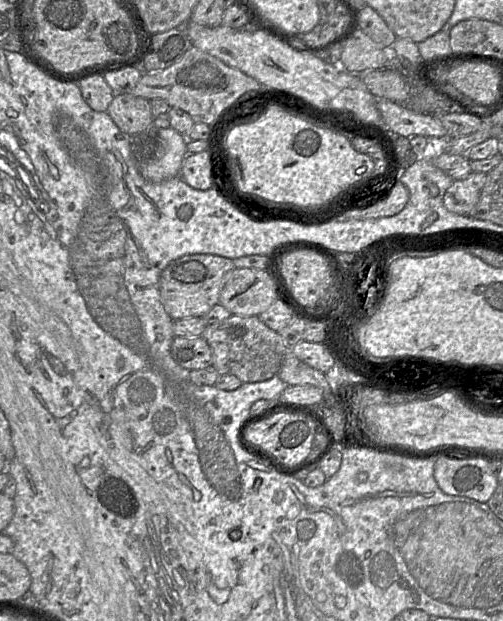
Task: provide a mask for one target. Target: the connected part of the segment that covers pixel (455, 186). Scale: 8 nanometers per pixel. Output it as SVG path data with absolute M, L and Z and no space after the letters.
M471 172L465 179L454 180L443 197L445 208L458 215L469 215L479 200L486 177L487 173Z

